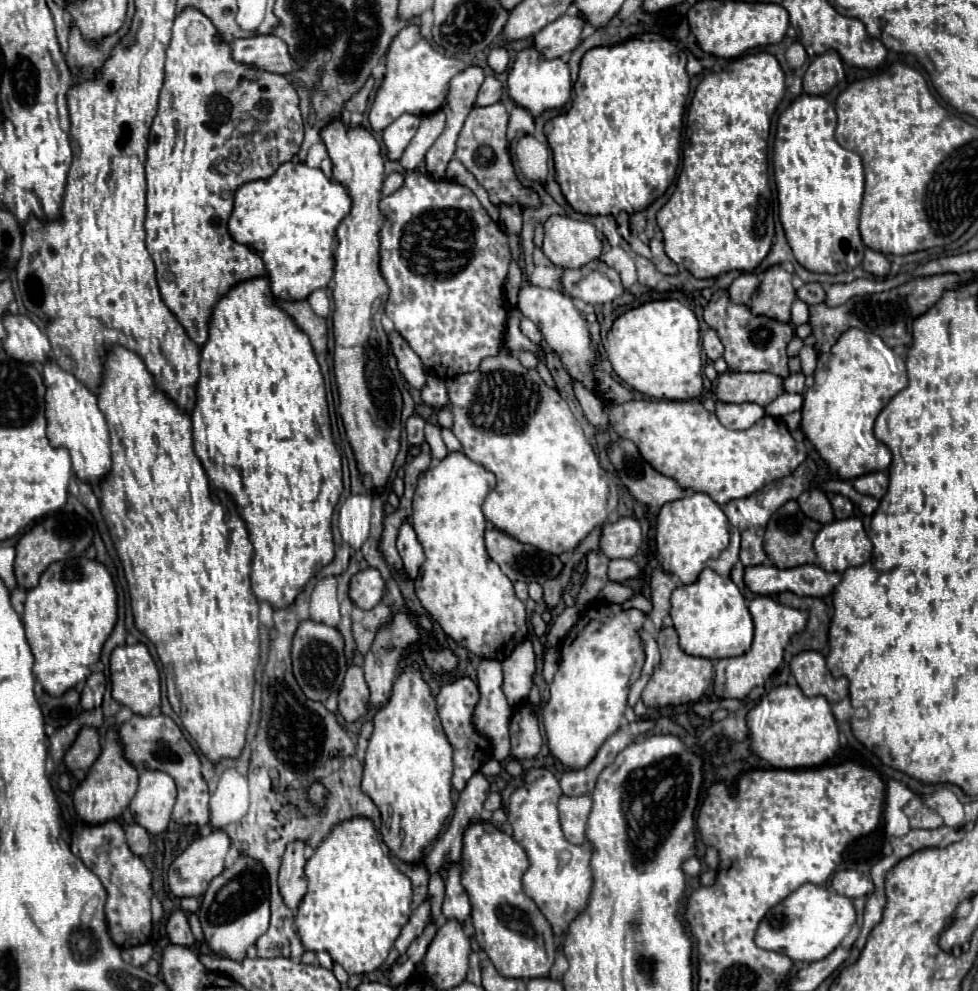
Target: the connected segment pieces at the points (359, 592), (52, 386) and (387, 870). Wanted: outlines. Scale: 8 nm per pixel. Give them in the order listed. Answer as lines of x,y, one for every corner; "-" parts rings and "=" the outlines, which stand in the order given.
375,568
357,572
349,582
349,598
361,610
375,608
385,594
385,584
=
55,360
43,364
43,382
45,382
45,418
47,418
47,438
53,446
63,446
71,454
73,470
77,478
97,486
99,480
111,468
111,450
109,450
109,430
105,416
97,408
97,396
79,382
71,372
63,370
=
369,818
337,824
305,864
309,880
295,924
305,950
327,950
347,974
375,972
411,914
411,880
383,852

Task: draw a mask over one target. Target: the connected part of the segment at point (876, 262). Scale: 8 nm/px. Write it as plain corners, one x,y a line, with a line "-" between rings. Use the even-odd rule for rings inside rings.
867,248
865,258
863,258
863,268
867,272
871,272
873,276
877,276
877,278
885,278
889,274
889,270
891,270
891,262
889,262
889,258
885,254

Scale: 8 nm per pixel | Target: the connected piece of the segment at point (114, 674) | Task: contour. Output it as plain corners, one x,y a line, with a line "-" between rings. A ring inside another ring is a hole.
133,644
133,646
119,646
111,654
111,682
113,682
113,698
129,706
135,714
147,716
153,708
159,708
161,704
161,678
155,660
151,658
145,644

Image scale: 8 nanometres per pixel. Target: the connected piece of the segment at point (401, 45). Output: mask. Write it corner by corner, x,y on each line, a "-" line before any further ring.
419,26
403,28
391,42
387,50
387,74
383,84
379,86
373,106
369,110
371,128
383,130
387,128
397,116
411,112
411,114
429,114
437,112
445,100
449,80
461,72
465,64
457,58
447,58
445,54
431,48
431,44
421,36

